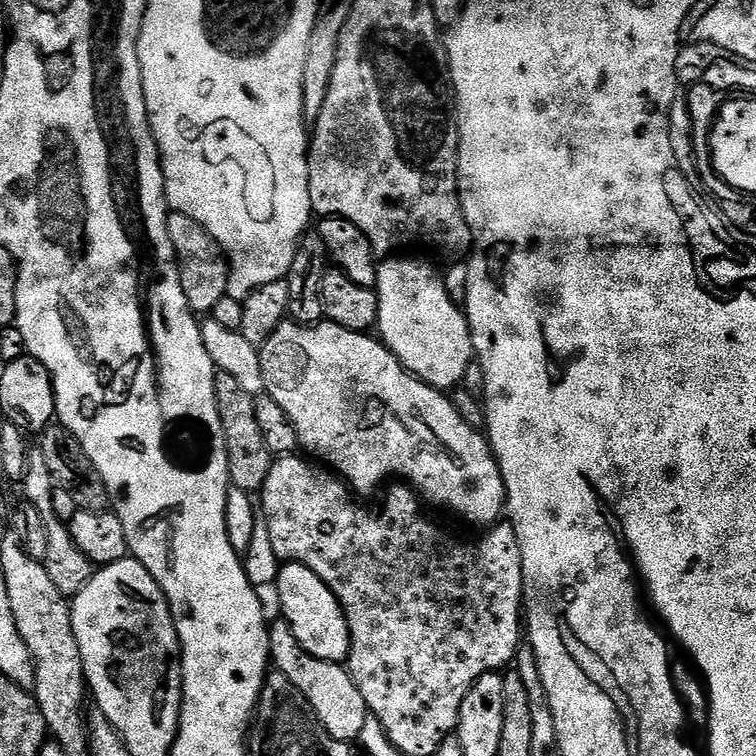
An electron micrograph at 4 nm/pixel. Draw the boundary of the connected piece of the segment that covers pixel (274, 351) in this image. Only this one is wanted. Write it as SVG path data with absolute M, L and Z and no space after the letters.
M285 322L276 327L274 334L270 334L266 343L259 345L262 374L264 375L264 392L271 394L274 402L278 402L278 406L282 406L286 410L286 414L290 414L290 422L294 422L294 426L298 429L300 448L309 457L317 456L321 460L317 461L321 465L327 466L333 473L338 474L353 493L359 494L361 492L362 495L368 496L383 480L389 479L388 481L391 481L393 478L399 478L415 488L429 505L432 503L437 504L440 508L449 508L450 511L457 512L462 519L469 520L472 524L491 526L497 523L506 512L506 493L500 467L485 433L471 428L466 422L462 422L462 414L458 414L458 410L453 406L451 399L441 389L433 388L432 385L424 383L417 376L413 376L387 346L381 343L379 339L376 341L371 340L372 338L371 335L363 332L351 332L331 322L321 322L311 326Z

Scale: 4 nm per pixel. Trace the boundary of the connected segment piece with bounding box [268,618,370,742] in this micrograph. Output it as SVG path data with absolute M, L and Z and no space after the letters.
M282 618L269 627L268 651L275 671L281 672L296 688L303 703L312 709L327 732L339 740L359 741L362 726L366 726L370 713L362 698L362 690L358 690L343 663L330 664L327 660L314 658L298 642L298 638L294 638L290 626Z

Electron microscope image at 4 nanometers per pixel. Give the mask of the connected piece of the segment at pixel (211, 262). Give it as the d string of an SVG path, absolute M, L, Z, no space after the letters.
M172 212L169 215L168 237L170 242L174 242L176 261L180 263L180 281L182 290L186 294L186 302L192 307L193 312L210 314L222 297L228 295L228 260L224 256L224 251L220 249L220 243L201 224L194 222L194 218L186 218L186 214L181 212Z

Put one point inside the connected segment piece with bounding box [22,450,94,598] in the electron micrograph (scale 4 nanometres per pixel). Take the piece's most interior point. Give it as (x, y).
(70, 569)

